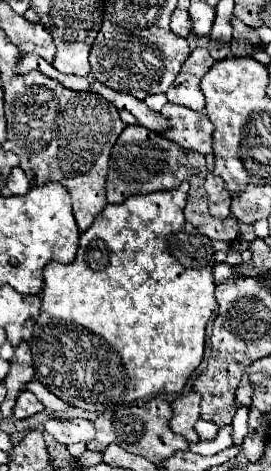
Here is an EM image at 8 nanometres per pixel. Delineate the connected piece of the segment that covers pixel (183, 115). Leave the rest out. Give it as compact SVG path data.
M167 103L161 111L171 119L171 131L167 131L167 139L179 143L185 149L199 149L199 153L205 155L207 159L207 169L213 171L213 123L205 113L181 107L181 105L171 105Z

